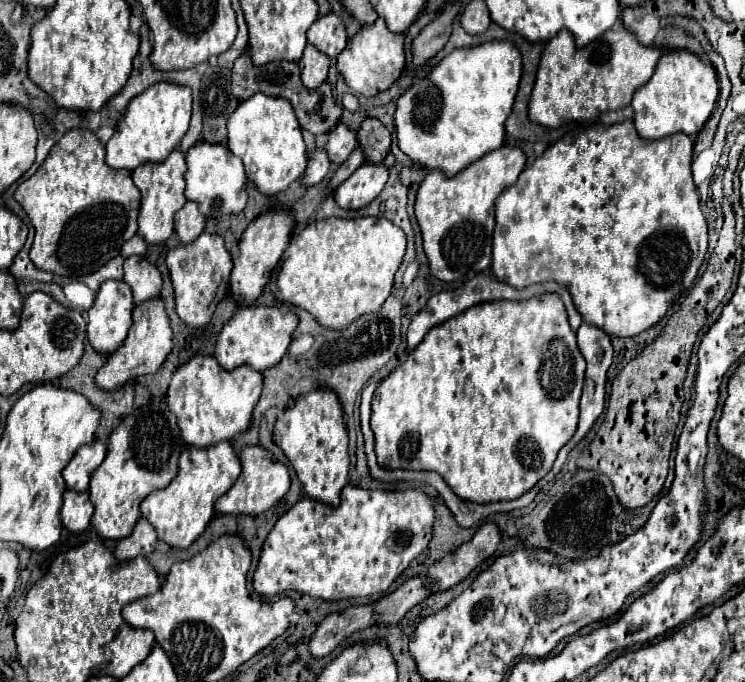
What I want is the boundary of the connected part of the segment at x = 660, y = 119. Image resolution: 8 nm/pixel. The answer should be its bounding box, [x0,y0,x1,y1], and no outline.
[633,51,719,139]

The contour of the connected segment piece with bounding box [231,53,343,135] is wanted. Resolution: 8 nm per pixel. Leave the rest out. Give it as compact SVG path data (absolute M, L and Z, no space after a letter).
M243 53L243 57L239 57L239 61L235 61L233 65L233 81L231 81L233 93L239 97L239 101L245 101L249 97L253 97L255 93L267 93L271 97L283 97L293 105L293 111L299 119L301 129L313 133L313 135L323 135L329 133L329 129L333 129L339 119L341 119L341 107L335 103L333 95L331 95L331 87L329 83L321 83L317 89L307 89L301 83L301 73L299 73L299 65L291 63L291 61L271 61L267 65L253 65L251 55Z

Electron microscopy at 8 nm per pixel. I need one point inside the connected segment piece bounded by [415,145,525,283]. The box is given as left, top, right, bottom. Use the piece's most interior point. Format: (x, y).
(455, 214)

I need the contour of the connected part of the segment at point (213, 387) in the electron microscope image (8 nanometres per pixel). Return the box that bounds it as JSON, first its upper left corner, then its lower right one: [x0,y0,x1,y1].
[167,355,263,447]

